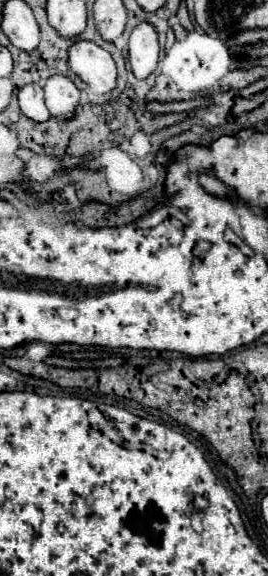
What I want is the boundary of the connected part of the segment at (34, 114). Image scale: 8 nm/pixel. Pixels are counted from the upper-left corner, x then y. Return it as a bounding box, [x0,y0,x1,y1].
[18,84,50,122]

